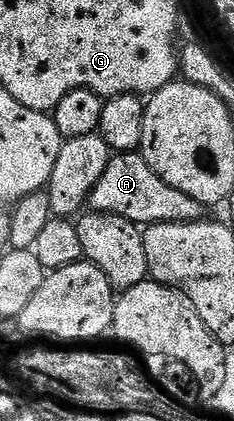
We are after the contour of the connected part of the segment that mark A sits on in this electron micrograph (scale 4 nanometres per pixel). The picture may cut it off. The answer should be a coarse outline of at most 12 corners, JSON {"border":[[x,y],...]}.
{"border":[[140,151],[110,155],[88,207],[138,226],[204,220]]}

